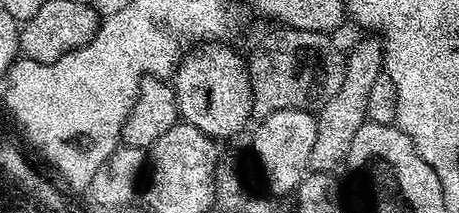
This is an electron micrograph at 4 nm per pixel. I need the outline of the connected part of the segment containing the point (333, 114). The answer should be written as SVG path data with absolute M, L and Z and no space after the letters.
M362 37L358 44L351 49L350 55L345 56L346 68L340 87L332 97L316 112L316 139L312 141L309 166L315 172L329 172L334 162L341 160L352 145L352 137L356 137L356 129L367 122L368 89L372 87L378 75L383 74L382 45L377 38Z

